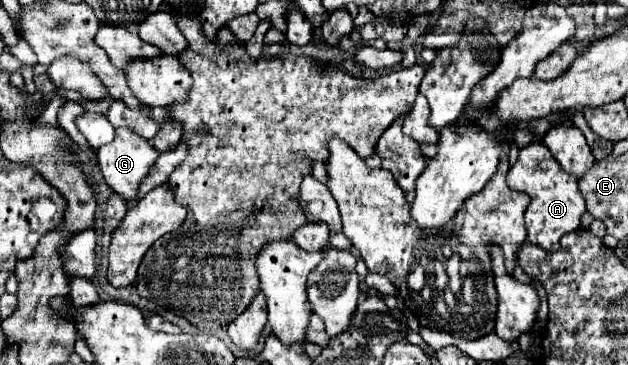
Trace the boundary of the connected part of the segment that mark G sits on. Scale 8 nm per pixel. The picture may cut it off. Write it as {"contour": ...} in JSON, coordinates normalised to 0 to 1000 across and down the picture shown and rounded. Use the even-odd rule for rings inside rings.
{"contour":[[[183,351],[180,389],[154,405],[154,444],[164,471],[167,499],[202,553],[215,548],[225,493],[234,482],[234,471],[240,466],[240,455],[247,449],[250,433],[253,433],[253,422],[250,422],[250,411],[244,411],[237,384],[218,373],[215,356],[205,356],[205,351]]]}

